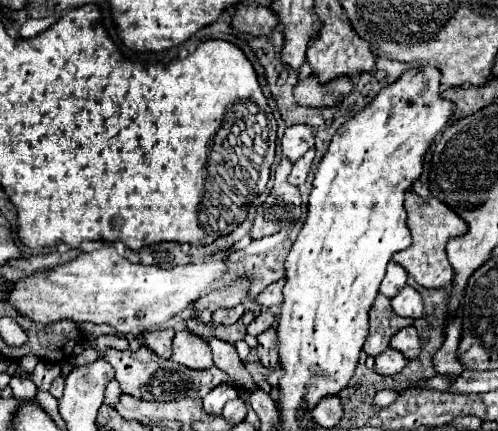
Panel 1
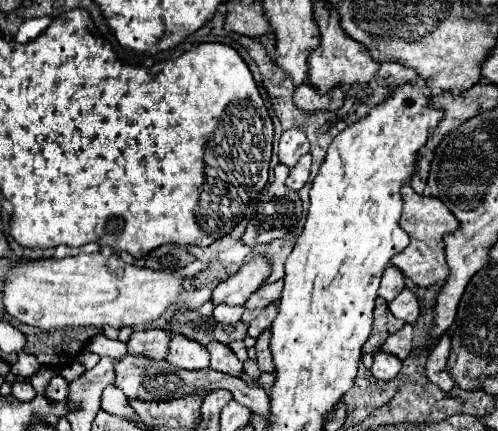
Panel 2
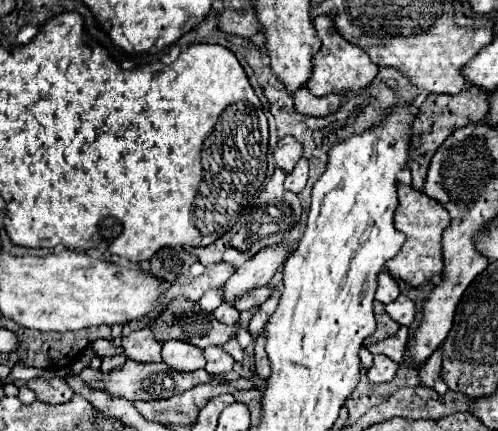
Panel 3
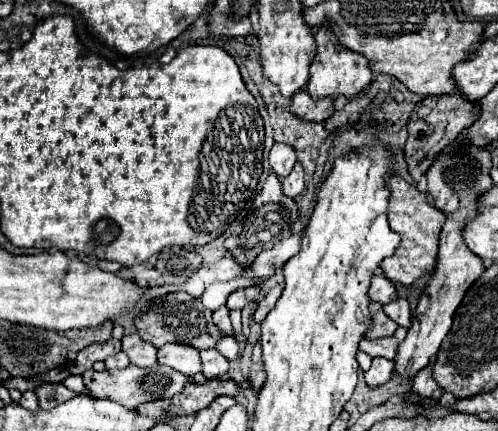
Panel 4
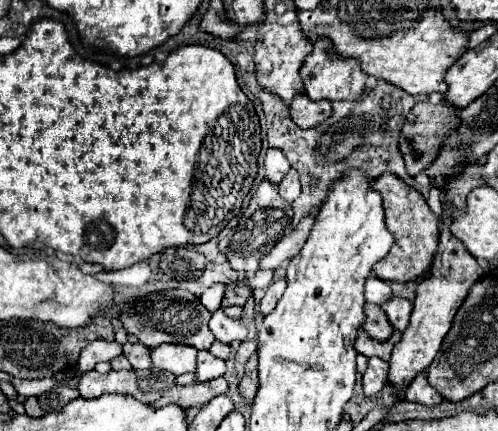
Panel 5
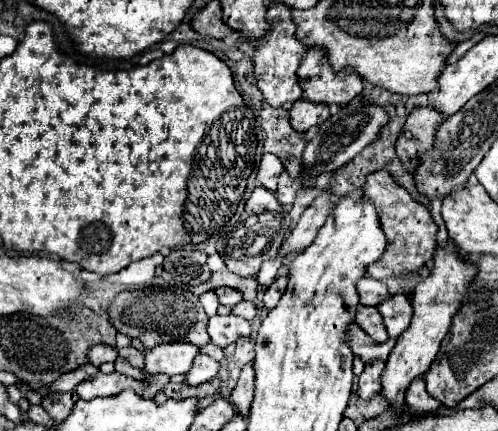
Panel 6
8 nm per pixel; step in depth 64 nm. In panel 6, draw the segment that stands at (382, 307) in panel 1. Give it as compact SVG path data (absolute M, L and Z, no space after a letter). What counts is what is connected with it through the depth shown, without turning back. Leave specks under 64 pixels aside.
M358 306L356 324L376 342L386 342L388 334L384 332L384 324L380 320L380 312L374 306Z

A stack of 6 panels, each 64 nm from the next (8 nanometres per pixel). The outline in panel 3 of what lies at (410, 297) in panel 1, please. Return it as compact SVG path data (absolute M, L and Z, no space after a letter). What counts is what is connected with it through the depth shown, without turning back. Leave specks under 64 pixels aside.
M400 294L394 302L386 304L386 312L388 312L390 318L396 320L398 324L410 326L412 320L414 320L414 302L412 302L408 296Z

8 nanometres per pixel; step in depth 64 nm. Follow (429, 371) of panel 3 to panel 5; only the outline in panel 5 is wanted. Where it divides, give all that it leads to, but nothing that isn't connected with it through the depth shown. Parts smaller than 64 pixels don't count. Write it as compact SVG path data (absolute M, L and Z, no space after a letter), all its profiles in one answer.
M424 372L412 380L412 384L408 386L404 396L406 396L408 402L418 402L418 404L424 404L424 406L436 406L436 404L442 402L442 396L434 388L430 388Z

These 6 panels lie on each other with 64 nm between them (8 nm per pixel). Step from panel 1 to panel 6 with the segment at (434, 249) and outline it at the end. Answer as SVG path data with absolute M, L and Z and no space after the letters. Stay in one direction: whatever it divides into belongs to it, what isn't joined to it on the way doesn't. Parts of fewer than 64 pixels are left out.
M384 170L372 172L366 176L364 194L362 198L372 202L378 210L380 226L386 236L386 250L384 254L366 266L366 274L376 280L386 280L390 276L406 276L410 272L416 272L420 266L424 266L432 254L434 254L434 234L438 226L434 224L428 208L420 204L416 198L412 198L400 184L392 180L392 176Z

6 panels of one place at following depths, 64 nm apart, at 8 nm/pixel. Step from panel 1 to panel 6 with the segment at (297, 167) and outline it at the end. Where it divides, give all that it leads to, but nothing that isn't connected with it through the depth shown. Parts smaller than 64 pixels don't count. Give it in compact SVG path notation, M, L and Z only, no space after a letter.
M282 172L280 178L278 178L278 188L276 188L276 198L280 204L284 206L290 206L296 198L296 192L292 188L292 178L288 176L288 172Z

